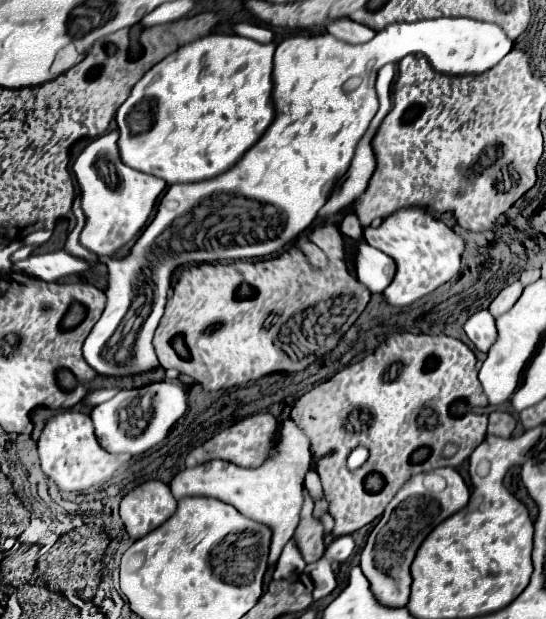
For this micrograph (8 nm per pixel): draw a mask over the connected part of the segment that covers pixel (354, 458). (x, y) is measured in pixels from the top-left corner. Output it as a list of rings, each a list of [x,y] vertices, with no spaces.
[[[359,446],[355,448],[349,455],[347,459],[347,467],[350,470],[357,469],[359,466],[365,463],[368,457],[369,451],[366,448]]]

